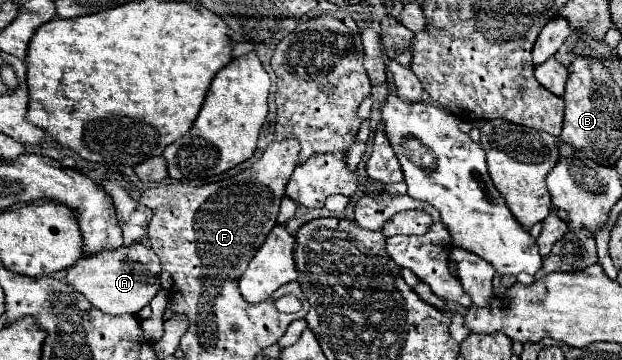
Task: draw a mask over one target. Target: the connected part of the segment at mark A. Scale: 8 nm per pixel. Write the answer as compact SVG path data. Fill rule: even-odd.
M144 243L120 247L116 251L102 251L94 257L78 259L74 267L70 267L66 281L74 285L84 297L100 311L108 315L126 315L140 313L154 295L160 291L160 259L156 253Z

